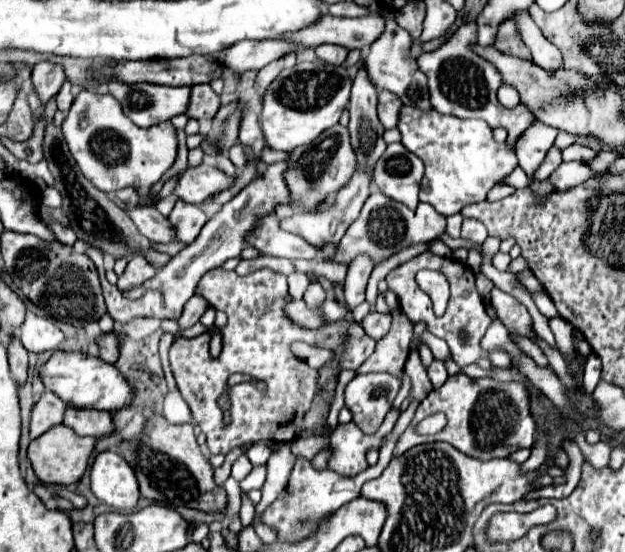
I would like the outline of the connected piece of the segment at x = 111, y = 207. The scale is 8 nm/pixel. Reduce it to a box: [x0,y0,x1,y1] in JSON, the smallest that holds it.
[44,124,152,258]

